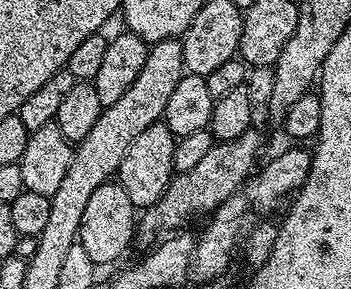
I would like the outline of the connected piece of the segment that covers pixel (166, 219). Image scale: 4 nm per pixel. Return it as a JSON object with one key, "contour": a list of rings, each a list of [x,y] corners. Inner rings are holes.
{"contour":[[[256,129],[243,132],[243,136],[235,136],[235,140],[226,142],[214,141],[211,152],[205,153],[191,168],[191,172],[182,174],[174,173],[168,188],[159,196],[155,204],[144,207],[142,216],[135,226],[135,238],[142,242],[145,248],[152,247],[162,236],[170,232],[180,231],[192,218],[208,216],[223,204],[232,194],[242,189],[244,182],[250,179],[251,173],[258,165],[257,153],[261,150],[261,138],[256,134]],[[254,165],[254,166],[253,166]]]}

